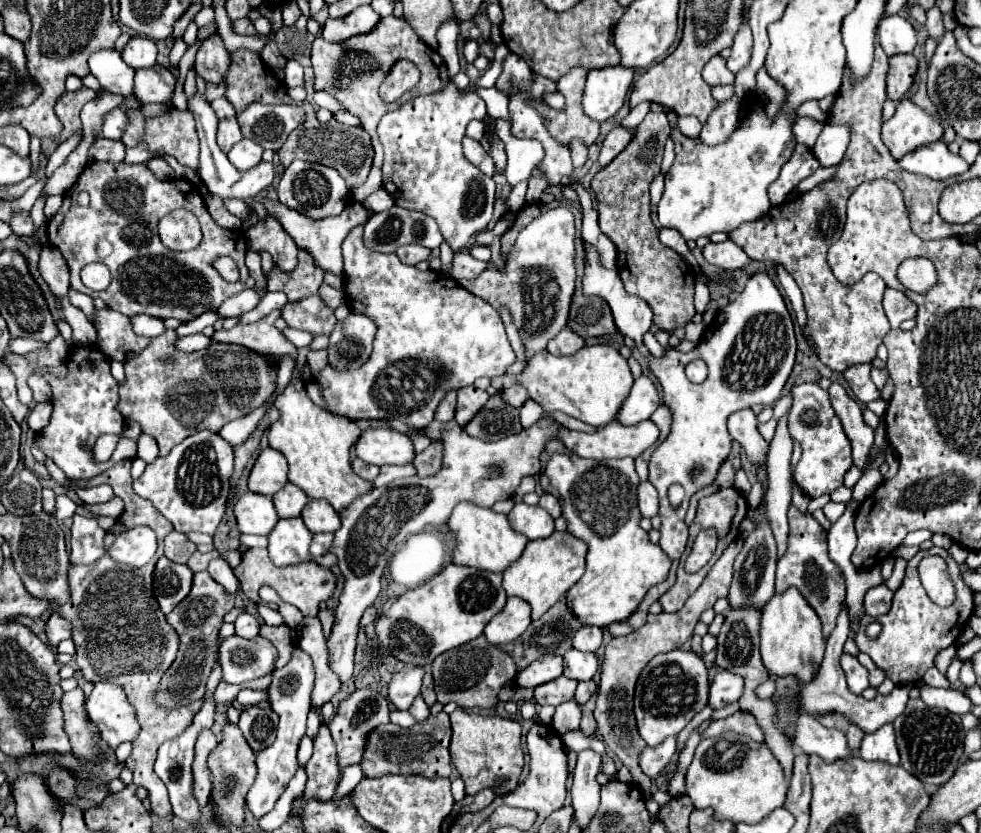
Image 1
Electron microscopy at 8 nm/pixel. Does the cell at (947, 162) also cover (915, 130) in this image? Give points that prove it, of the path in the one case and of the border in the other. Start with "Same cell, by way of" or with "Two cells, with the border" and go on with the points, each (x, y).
Two cells, with the border (898, 160), (924, 145), (944, 139)

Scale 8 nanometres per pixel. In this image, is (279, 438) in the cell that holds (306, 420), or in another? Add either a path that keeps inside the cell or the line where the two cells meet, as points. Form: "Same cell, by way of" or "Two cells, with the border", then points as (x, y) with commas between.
Same cell, by way of (295, 432)

